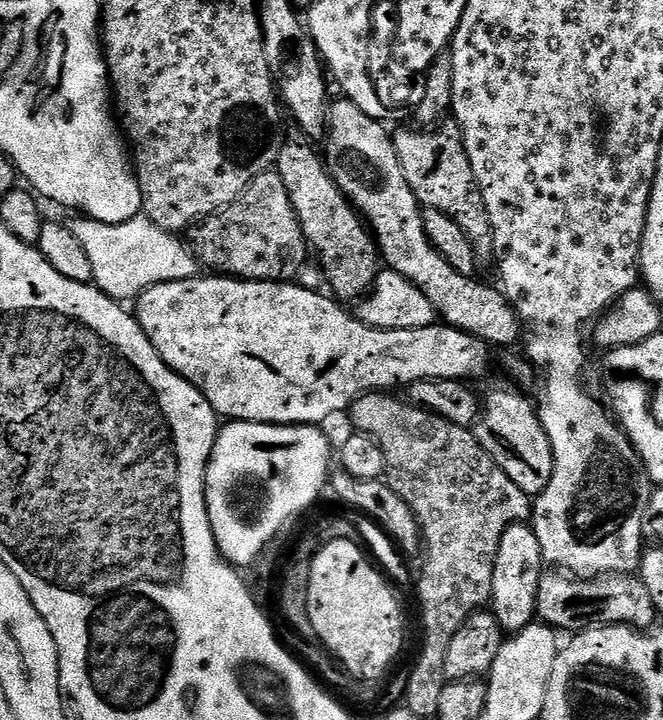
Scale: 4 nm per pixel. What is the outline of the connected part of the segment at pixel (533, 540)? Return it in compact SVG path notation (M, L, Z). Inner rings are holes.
M527 523L511 524L502 534L494 562L494 582L490 611L505 633L515 634L537 619L536 595L538 582L546 571L546 561L536 532Z

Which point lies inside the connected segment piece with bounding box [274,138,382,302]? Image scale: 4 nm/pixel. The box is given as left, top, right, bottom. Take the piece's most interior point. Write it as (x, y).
(335, 232)

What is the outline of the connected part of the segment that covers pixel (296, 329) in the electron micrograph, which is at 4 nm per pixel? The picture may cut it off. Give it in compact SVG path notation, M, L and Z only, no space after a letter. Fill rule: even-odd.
M204 274L191 280L175 280L165 284L150 286L140 295L134 304L134 315L142 326L146 338L158 350L162 362L171 372L177 372L184 380L191 382L203 396L208 399L217 417L227 418L229 421L249 420L259 424L314 424L323 425L323 420L336 416L339 412L347 413L360 396L367 396L370 392L384 392L385 390L400 390L409 384L416 384L419 380L463 380L468 376L480 376L488 368L489 345L474 338L457 328L449 328L443 322L437 322L425 328L411 328L410 330L382 330L371 328L360 321L359 315L347 312L343 303L337 302L331 295L323 296L312 288L303 288L300 282L277 282L274 280L242 280L223 274Z

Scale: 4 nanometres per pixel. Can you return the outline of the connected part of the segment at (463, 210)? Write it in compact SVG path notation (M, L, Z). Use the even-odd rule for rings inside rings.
M444 122L435 130L416 131L420 132L400 132L394 136L398 162L406 174L410 190L414 190L416 201L425 209L450 217L473 245L491 245L490 214L486 210L480 187L476 185L474 170L470 166L459 127L455 123ZM436 130L437 132L432 132Z

